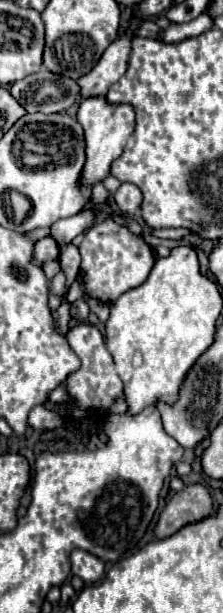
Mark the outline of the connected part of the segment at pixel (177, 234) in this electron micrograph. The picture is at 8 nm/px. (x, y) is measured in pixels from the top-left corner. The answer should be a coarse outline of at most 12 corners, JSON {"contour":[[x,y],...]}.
{"contour":[[184,228],[174,230],[152,230],[158,238],[182,240],[192,234],[192,230]]}

